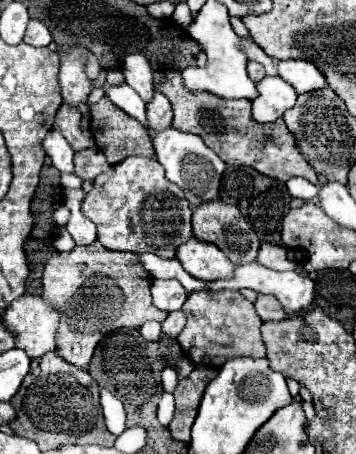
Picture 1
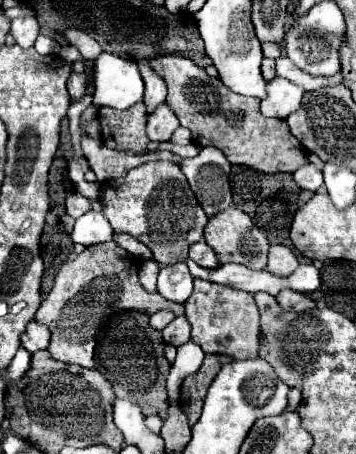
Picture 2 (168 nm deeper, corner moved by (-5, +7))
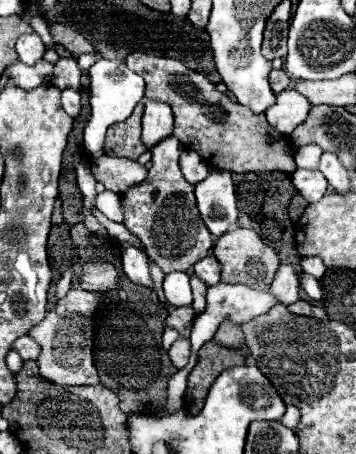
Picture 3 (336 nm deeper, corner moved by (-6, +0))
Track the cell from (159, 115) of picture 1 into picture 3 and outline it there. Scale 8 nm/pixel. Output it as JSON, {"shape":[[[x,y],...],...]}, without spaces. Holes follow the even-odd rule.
{"shape":[[[168,136],[158,143],[154,150],[150,150],[152,167],[148,171],[146,180],[134,188],[130,188],[130,192],[126,192],[122,196],[122,210],[124,210],[124,226],[140,238],[148,258],[162,268],[164,274],[170,274],[174,270],[182,270],[186,272],[188,268],[192,268],[198,260],[202,260],[208,250],[212,248],[212,234],[208,232],[206,224],[200,218],[200,212],[196,208],[196,198],[194,198],[194,186],[188,184],[180,172],[179,160],[184,147],[180,141],[174,136]]]}

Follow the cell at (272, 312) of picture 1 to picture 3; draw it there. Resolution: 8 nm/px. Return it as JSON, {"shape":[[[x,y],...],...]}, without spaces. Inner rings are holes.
{"shape":[[[298,300],[298,302],[290,304],[288,310],[294,312],[294,314],[300,314],[300,316],[316,316],[316,318],[320,318],[320,320],[326,318],[326,312],[324,312],[320,306],[314,306],[314,304],[304,302],[304,300]]]}

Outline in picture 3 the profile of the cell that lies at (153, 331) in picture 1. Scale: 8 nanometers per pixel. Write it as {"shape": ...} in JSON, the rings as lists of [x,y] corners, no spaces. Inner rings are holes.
{"shape":[[[182,306],[182,308],[172,308],[168,318],[166,318],[166,324],[176,328],[178,332],[184,332],[184,328],[194,320],[194,308],[192,306]]]}

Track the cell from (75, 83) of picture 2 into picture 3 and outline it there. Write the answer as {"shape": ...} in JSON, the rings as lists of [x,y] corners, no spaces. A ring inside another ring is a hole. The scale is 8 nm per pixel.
{"shape":[[[60,58],[54,66],[50,84],[54,84],[60,90],[64,90],[64,88],[80,90],[80,76],[82,76],[82,70],[78,68],[76,58]]]}

